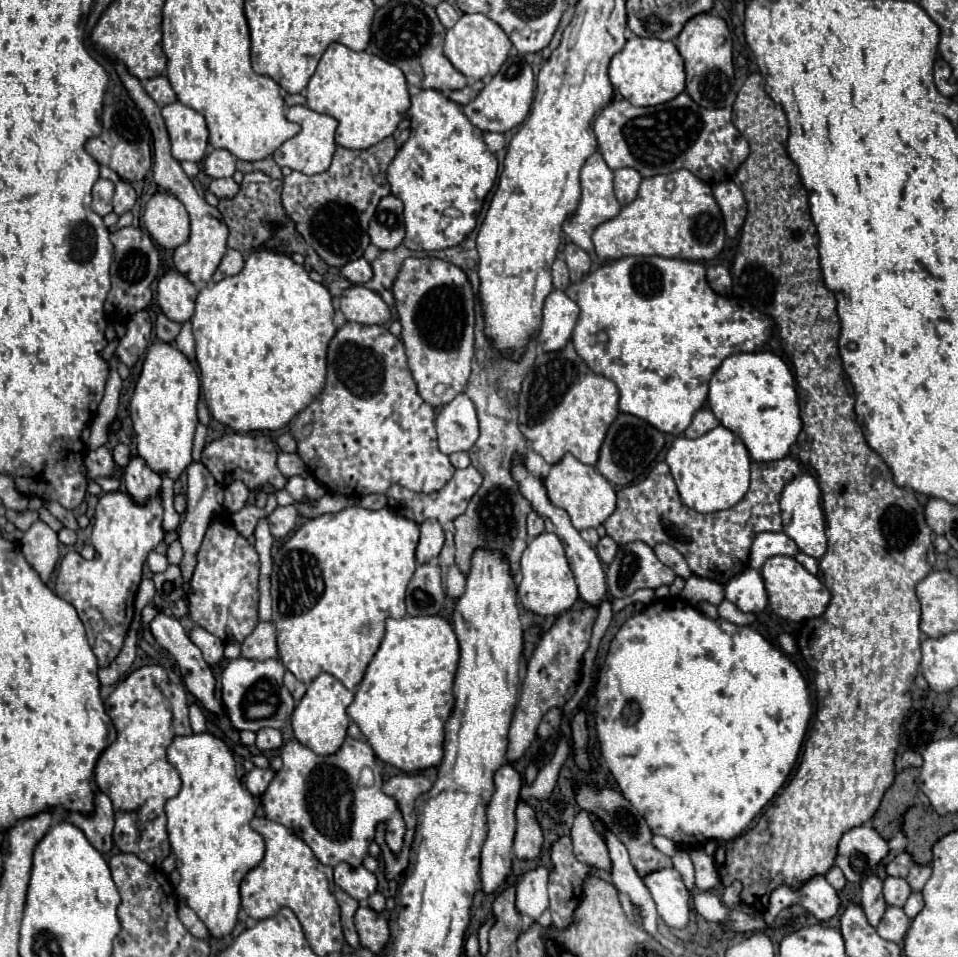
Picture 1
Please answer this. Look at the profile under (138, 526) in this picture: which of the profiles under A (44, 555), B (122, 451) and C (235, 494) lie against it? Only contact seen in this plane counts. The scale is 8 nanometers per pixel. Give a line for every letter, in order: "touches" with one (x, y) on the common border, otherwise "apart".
A: touches (57, 565)
B: apart
C: apart

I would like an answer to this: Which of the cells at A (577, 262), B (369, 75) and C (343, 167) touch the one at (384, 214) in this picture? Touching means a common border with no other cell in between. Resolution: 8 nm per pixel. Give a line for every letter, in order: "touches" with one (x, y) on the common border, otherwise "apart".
A: apart
B: apart
C: touches (373, 215)

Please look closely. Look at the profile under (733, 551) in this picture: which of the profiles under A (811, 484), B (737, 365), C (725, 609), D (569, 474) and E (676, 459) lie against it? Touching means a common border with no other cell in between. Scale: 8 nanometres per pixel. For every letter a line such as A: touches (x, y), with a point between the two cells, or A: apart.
A: touches (780, 497)
B: touches (770, 461)
C: apart
D: touches (615, 506)
E: touches (700, 511)

